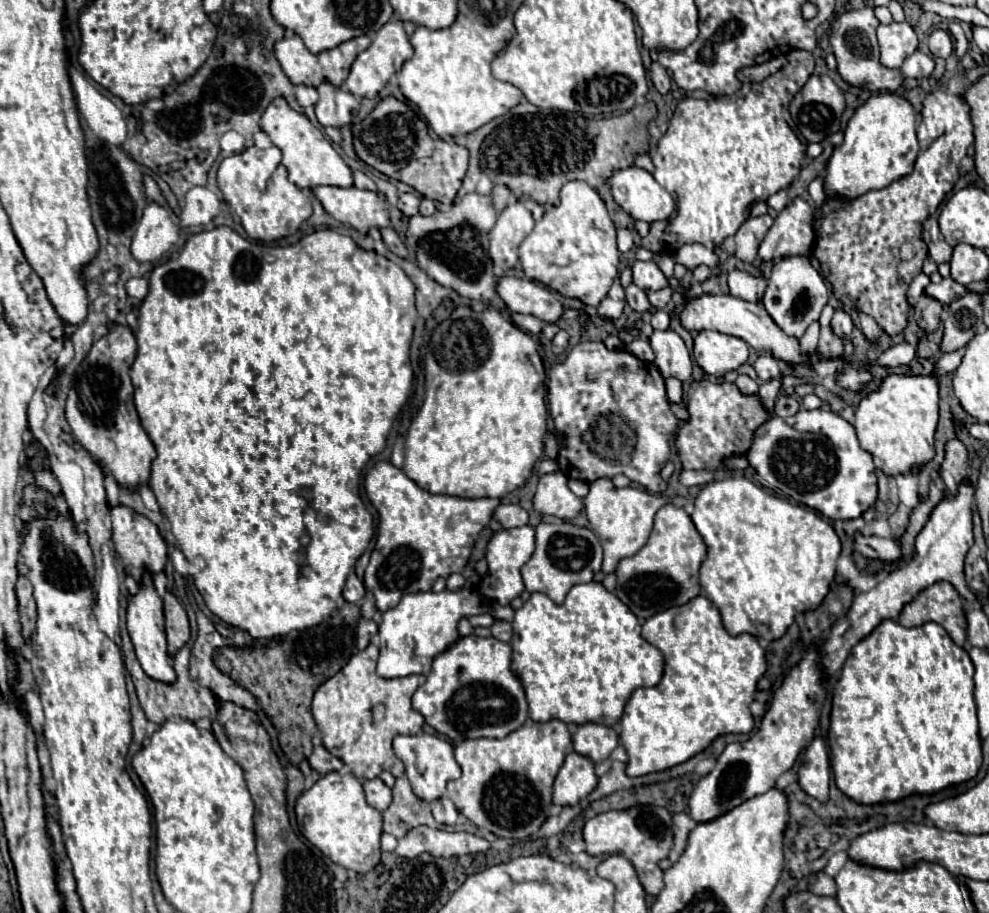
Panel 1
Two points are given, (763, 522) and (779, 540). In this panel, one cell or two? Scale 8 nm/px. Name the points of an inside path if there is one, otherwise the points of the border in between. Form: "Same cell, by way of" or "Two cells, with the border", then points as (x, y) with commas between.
Same cell, by way of (780, 526)

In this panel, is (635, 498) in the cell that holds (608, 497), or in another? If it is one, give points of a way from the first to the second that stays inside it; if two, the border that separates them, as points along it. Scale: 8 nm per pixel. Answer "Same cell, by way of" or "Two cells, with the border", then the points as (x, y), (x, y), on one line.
Same cell, by way of (622, 499)

